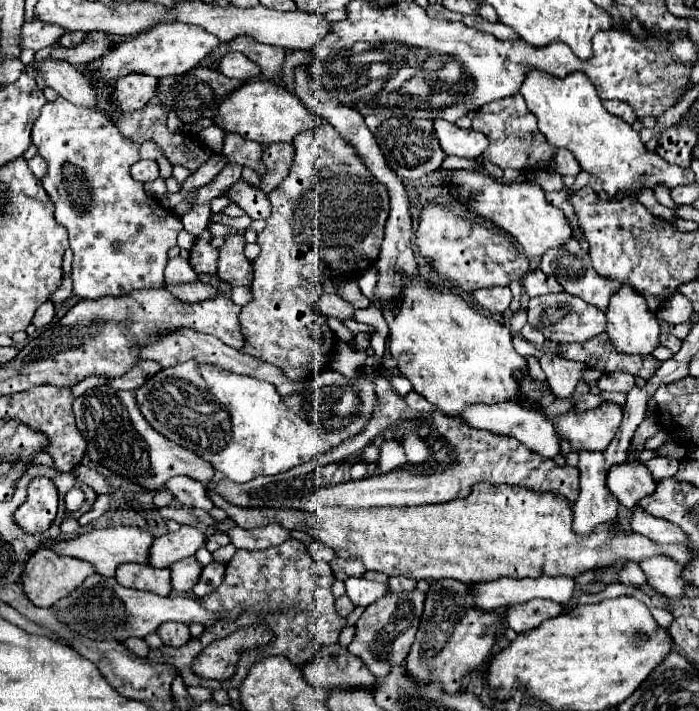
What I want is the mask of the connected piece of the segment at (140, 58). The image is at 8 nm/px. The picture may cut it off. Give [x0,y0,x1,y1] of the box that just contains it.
[88,23,220,81]

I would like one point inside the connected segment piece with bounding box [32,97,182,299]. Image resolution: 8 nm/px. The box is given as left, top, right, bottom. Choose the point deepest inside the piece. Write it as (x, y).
(120, 237)

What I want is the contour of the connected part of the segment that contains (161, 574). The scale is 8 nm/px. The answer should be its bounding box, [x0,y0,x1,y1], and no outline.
[116,563,170,595]

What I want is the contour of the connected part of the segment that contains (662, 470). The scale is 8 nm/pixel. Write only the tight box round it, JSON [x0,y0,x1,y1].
[648,457,680,481]

